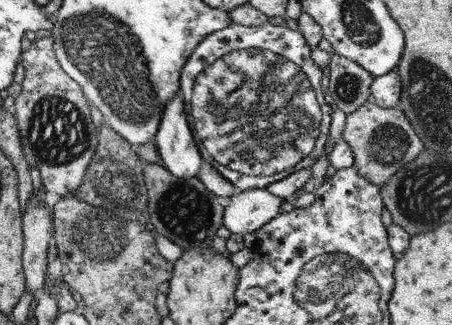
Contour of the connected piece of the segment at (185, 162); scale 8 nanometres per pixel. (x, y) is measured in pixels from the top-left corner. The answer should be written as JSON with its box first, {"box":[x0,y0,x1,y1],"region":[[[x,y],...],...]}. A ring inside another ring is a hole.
{"box":[153,96,202,178],"region":[[[174,96],[164,106],[153,142],[162,166],[174,178],[198,178],[196,174],[202,160],[192,140],[187,116],[184,114],[184,102],[180,96]]]}

